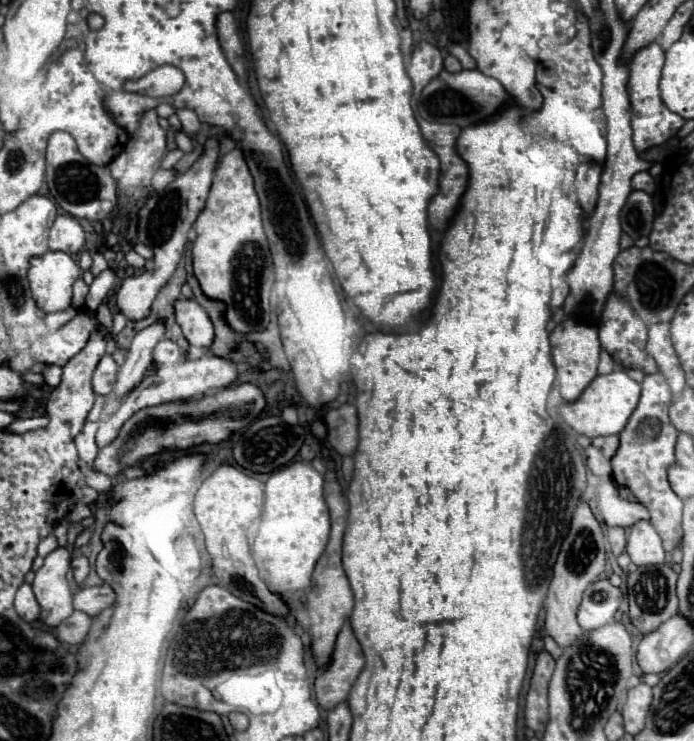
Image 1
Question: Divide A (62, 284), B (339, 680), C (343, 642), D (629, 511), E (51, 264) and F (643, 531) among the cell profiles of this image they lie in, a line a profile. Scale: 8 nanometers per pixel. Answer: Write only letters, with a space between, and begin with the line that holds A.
A E
B C
D
F

